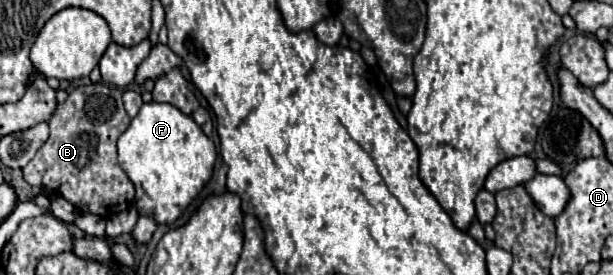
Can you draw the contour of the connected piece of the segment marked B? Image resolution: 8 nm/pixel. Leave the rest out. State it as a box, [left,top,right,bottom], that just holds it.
[23,83,135,219]

